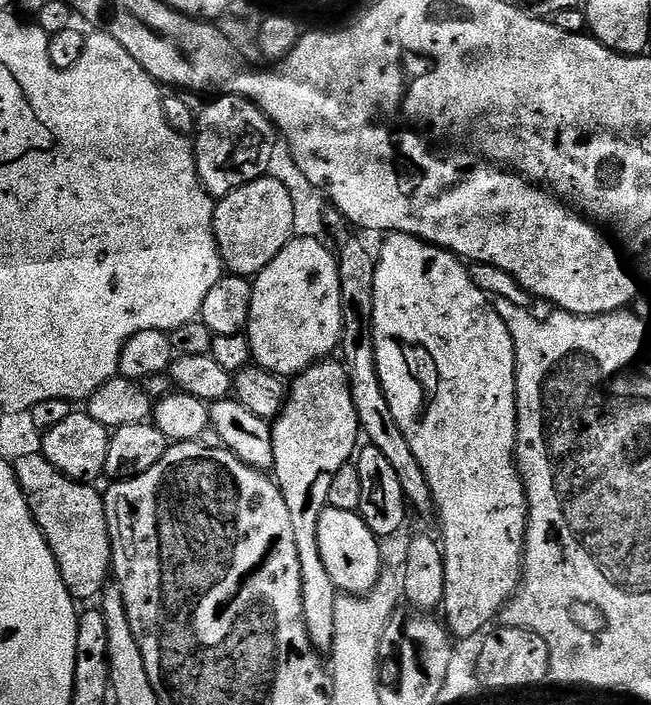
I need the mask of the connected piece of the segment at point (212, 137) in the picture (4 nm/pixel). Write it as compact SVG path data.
M217 95L203 105L198 113L194 129L194 147L196 150L196 169L200 175L200 183L205 192L213 198L219 198L238 190L238 186L246 186L269 171L272 164L272 155L276 152L278 133L272 121L266 118L263 110L248 101L245 96Z

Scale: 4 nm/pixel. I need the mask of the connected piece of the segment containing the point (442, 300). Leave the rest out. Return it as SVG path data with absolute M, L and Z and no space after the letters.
M401 232L389 235L385 240L388 241L381 246L380 254L378 252L378 255L375 257L376 269L374 270L373 312L370 317L373 346L376 347L377 376L380 379L386 402L389 403L390 412L394 416L394 422L401 428L401 432L405 436L406 442L409 443L410 450L413 451L414 458L418 460L418 464L426 476L426 482L429 483L430 494L432 495L432 500L435 504L435 515L440 515L441 537L439 536L439 539L442 541L442 555L444 557L444 603L442 605L442 613L444 612L445 617L443 616L443 619L446 621L446 627L453 637L472 636L475 632L481 631L480 633L483 633L485 629L489 627L487 624L490 623L495 616L497 619L498 613L503 609L504 605L515 596L516 590L520 586L522 565L524 562L524 535L528 532L528 496L524 493L524 482L520 479L520 470L516 466L516 355L514 354L514 342L512 341L512 335L508 329L508 324L502 322L502 318L498 318L495 307L488 306L488 308L484 308L484 303L486 303L484 291L478 286L474 286L469 265L461 260L459 256L456 256L453 252L448 252L445 248L440 248L437 244L428 244L425 240L420 240L416 236L402 234Z

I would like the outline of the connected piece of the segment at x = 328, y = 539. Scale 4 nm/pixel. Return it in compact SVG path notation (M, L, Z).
M325 508L318 518L318 551L326 574L336 587L337 593L350 596L367 596L382 575L380 569L381 541L372 533L370 526L362 519L359 511Z

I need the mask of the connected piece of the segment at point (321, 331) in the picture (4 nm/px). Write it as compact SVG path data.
M293 235L292 241L252 280L250 318L246 329L251 359L281 378L295 378L310 366L329 359L339 349L344 328L337 253L312 236L300 235Z

